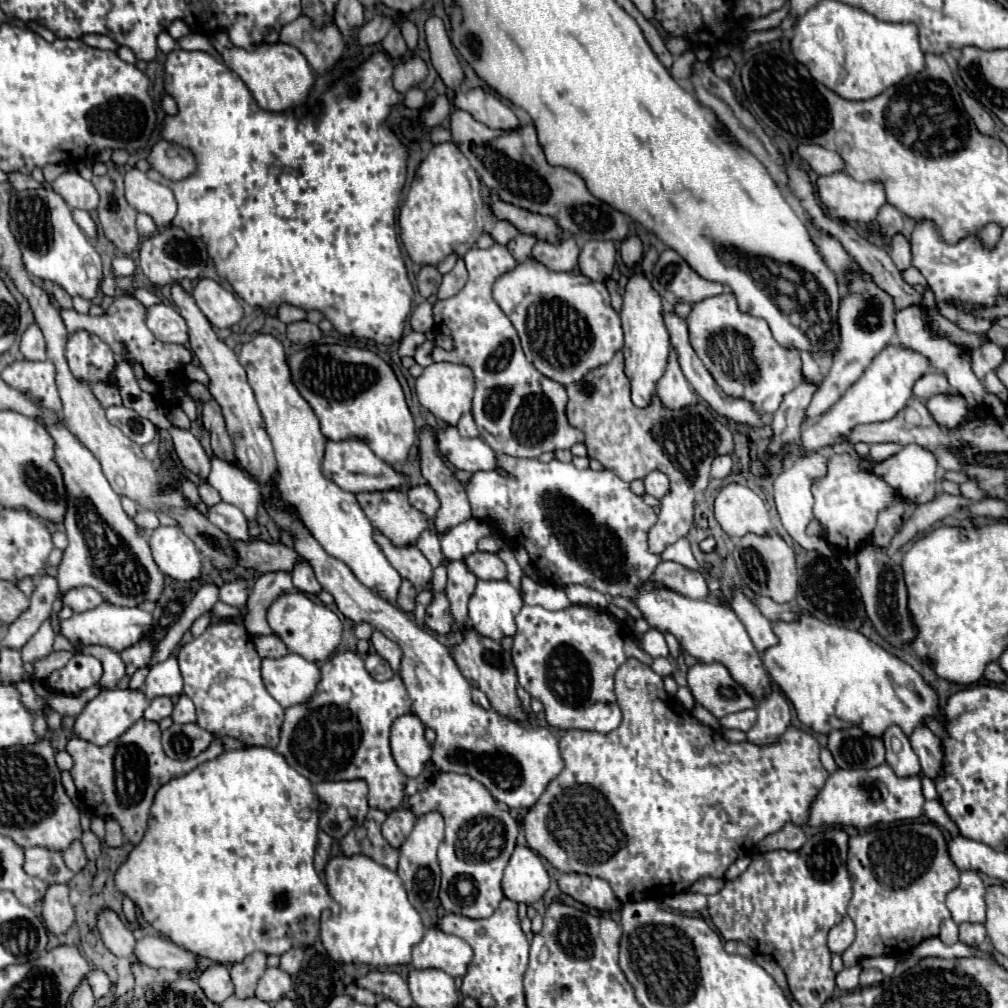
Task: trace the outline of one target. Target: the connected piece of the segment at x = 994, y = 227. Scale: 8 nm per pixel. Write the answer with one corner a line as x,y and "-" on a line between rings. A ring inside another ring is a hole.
986,224
984,228
982,228
982,232
980,232
980,238
982,238
982,242
984,242
984,246
988,246
988,248
992,248
992,244
996,244
996,240
1000,238
1000,234
1002,234
1002,228
998,226
998,224

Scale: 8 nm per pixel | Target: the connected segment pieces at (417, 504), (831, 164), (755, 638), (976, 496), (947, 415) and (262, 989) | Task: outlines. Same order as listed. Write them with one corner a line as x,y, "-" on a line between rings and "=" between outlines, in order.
424,484
424,486
412,486
408,490
408,500
410,500
410,504
416,510
420,510
422,514
426,514
428,518
434,518
436,512
438,512
438,508
440,508
438,496
436,496
436,492
428,484
=
806,144
806,146
800,146
798,148
798,154
810,164
810,168
824,176
824,174
834,174
834,172
840,172
844,168
844,162
840,160
840,156
836,156
836,152
832,150
826,150
822,146
816,146
816,144
=
734,586
732,588
732,598
730,598
730,608
736,612
736,616
740,618
740,622
744,624
752,644
756,646
758,652
778,644
776,634
772,632
772,624
768,618
762,616
762,612
758,610
758,606
754,604
752,598
748,598
742,588
=
968,480
960,486
962,490
962,496
966,496
968,500
974,500
974,502
980,502
986,498
986,492
978,486
978,480
=
960,394
932,396
928,400
926,408
932,414
932,418
940,426
944,426
948,430
956,430
968,420
968,404
966,404
966,400
=
268,968
256,986
256,996
264,1002
274,1002
284,998
290,988
292,988
290,974
286,974
280,968

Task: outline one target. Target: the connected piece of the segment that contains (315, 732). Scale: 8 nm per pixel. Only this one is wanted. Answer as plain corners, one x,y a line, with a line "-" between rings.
336,652
330,660
322,664
322,680
318,682
316,694
304,704
286,708
282,736
280,736
280,744
276,746
276,752
284,754
288,764
292,764
292,768
296,768
312,784
324,780
356,780
356,778
366,780
370,786
370,794
368,794
370,808
392,812
402,804
406,796
404,788
408,778
398,770
390,754
388,736
392,722
408,712
410,712
410,698
398,674
392,680
378,682
366,672
364,658
358,652

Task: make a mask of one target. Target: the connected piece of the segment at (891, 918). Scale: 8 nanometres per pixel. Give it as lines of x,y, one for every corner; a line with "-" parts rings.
894,822
892,826
878,826
870,832
850,838
848,872
852,876
852,900
848,916
856,924
856,940
842,954
844,966
854,966
868,956
902,956
926,938
938,936
940,922
950,918
944,904
946,894
956,888
960,870
950,860
944,832
932,822

